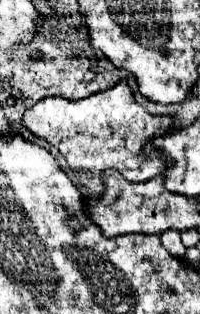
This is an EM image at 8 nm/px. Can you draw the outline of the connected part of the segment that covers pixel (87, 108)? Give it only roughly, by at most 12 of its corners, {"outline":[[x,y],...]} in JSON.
{"outline":[[127,81],[79,101],[45,97],[23,115],[73,171],[165,171],[149,145],[171,115]]}

